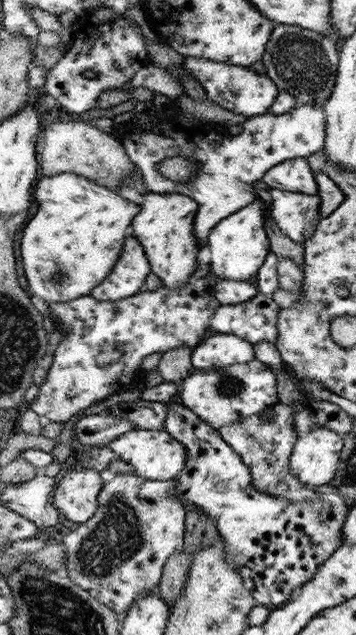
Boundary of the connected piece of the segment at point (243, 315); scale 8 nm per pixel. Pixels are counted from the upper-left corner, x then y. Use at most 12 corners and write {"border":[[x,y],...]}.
{"border":[[272,295],[221,305],[212,331],[252,344],[278,341]]}

